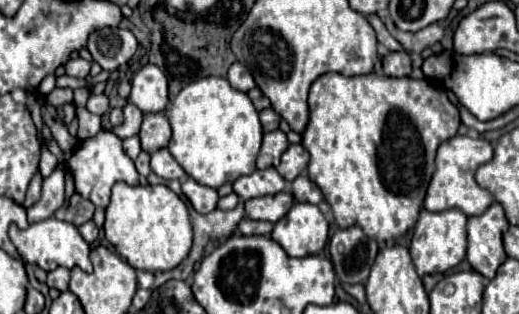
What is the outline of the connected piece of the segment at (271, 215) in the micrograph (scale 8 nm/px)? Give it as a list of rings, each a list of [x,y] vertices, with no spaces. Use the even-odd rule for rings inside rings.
[[[280,192],[280,194],[268,194],[260,198],[250,198],[246,202],[246,216],[250,220],[264,220],[276,224],[284,214],[292,208],[294,198],[292,194]]]

